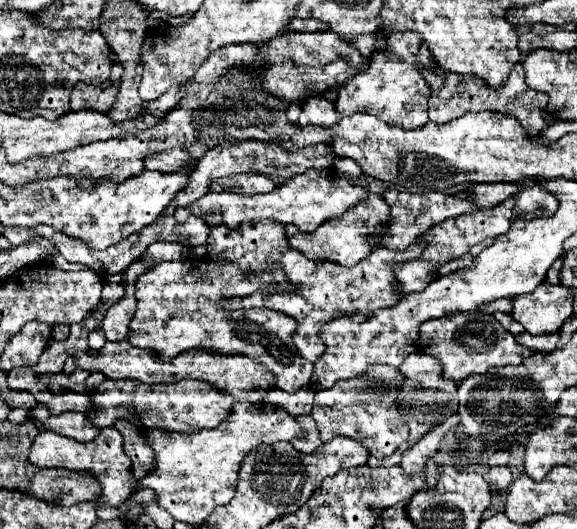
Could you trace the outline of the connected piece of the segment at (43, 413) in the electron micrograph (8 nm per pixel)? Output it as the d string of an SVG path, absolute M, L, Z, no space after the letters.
M36 404L32 410L28 410L28 418L38 420L46 430L74 438L78 442L90 442L100 434L100 428L88 422L86 414L82 412L62 412L54 416L44 404Z

